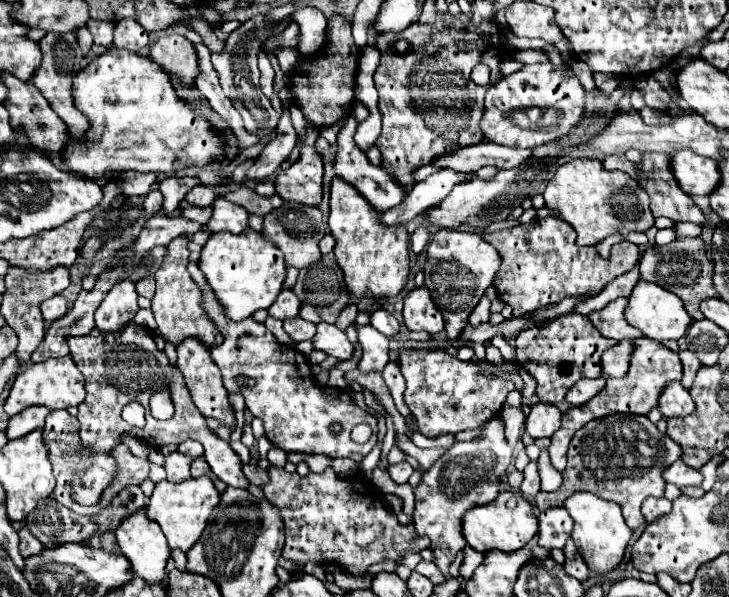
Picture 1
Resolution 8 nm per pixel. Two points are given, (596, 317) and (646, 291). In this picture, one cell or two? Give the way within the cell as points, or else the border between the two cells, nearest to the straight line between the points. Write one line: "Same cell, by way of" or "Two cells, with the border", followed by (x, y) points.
Two cells, with the border (628, 298), (627, 307), (624, 309), (624, 319), (631, 326), (643, 332), (644, 335)

